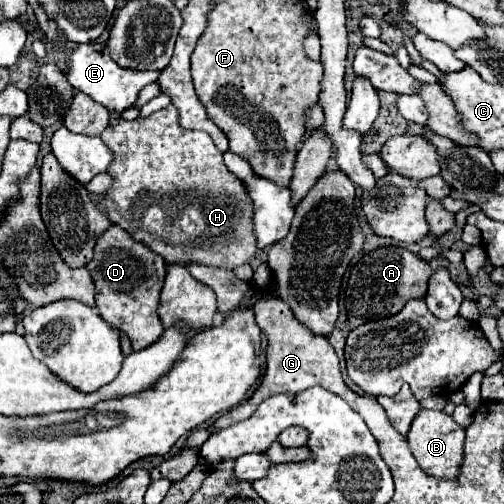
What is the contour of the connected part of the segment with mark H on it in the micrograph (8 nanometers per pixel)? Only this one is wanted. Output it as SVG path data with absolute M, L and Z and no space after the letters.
M173 104L165 106L163 110L157 110L145 118L137 118L133 122L121 120L117 126L107 126L105 132L101 134L101 140L105 142L105 146L113 152L113 160L107 168L107 174L113 178L113 186L111 192L105 196L95 196L89 194L95 202L95 206L107 214L111 224L119 224L123 230L127 230L131 234L131 238L135 242L141 242L145 246L149 246L149 250L153 250L155 254L159 254L167 264L179 262L181 266L189 266L189 262L197 262L197 264L205 264L205 266L213 266L213 268L225 268L225 270L233 270L245 262L249 262L253 258L253 254L257 252L255 246L255 234L253 234L253 204L251 198L243 186L243 182L227 170L227 166L223 164L223 154L217 150L217 146L213 144L213 140L209 138L209 134L205 132L197 132L197 130L183 130L177 122L177 110Z

